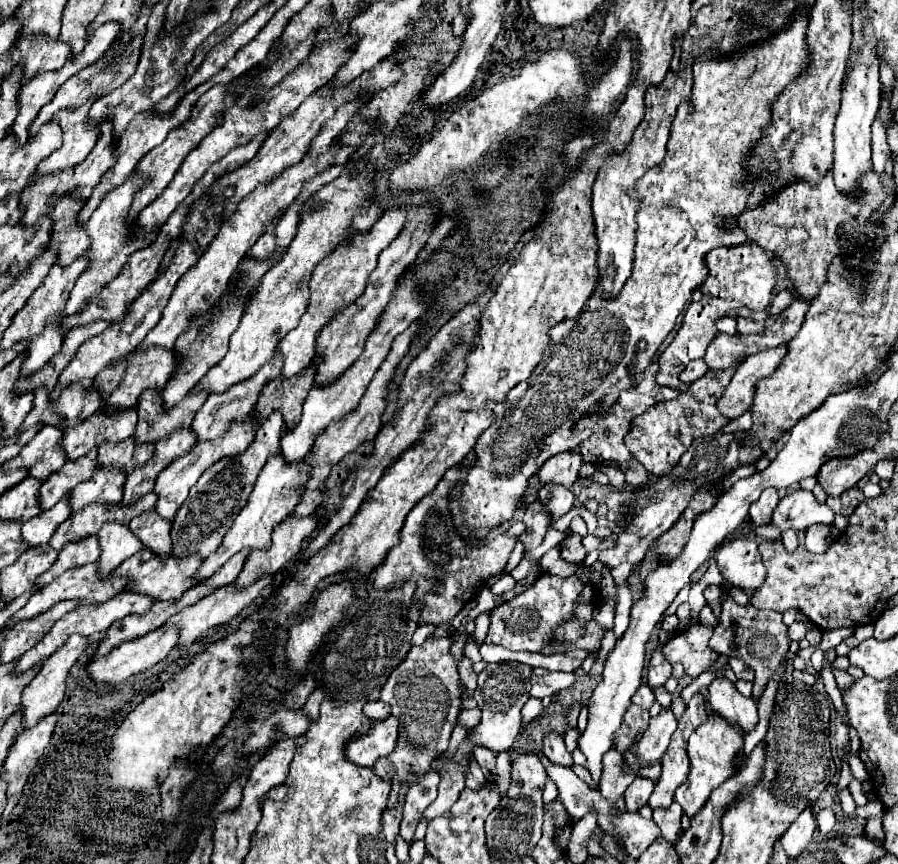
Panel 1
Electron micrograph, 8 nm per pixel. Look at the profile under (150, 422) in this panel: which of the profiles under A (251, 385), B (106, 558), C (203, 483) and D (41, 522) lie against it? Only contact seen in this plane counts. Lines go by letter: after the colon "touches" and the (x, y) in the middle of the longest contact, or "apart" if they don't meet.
A: touches (198, 410)
B: apart
C: apart
D: apart

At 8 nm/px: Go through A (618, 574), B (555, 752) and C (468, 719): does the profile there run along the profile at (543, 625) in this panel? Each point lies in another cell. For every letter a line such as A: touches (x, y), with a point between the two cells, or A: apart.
A: apart
B: apart
C: apart

